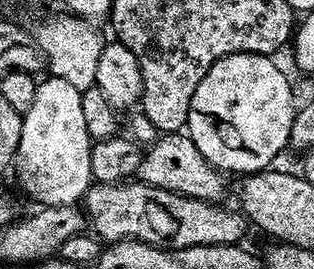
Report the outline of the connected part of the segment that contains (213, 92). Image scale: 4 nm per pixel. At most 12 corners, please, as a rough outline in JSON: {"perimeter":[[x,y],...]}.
{"perimeter":[[227,55],[186,134],[221,173],[271,168],[298,107],[267,55]]}

